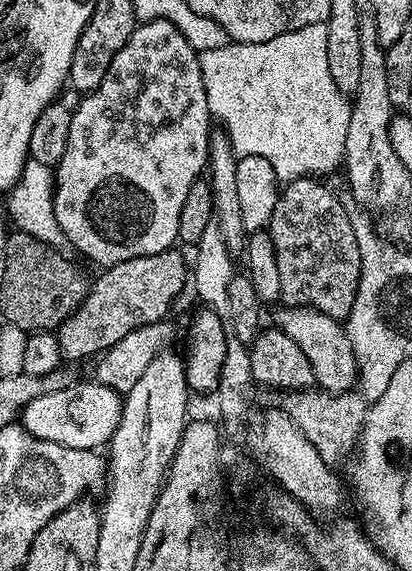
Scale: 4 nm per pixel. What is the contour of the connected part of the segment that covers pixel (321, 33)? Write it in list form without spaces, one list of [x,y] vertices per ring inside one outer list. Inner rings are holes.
[[[326,23],[305,26],[301,30],[293,30],[281,34],[277,38],[269,38],[269,42],[257,42],[256,44],[237,44],[228,42],[225,46],[216,48],[205,48],[199,52],[199,65],[201,66],[201,78],[205,82],[205,94],[207,105],[212,117],[221,123],[222,131],[226,132],[231,140],[231,149],[235,151],[236,157],[252,156],[253,158],[265,158],[269,166],[277,174],[280,182],[289,180],[300,180],[302,176],[312,178],[318,177],[319,172],[327,172],[344,161],[343,151],[345,150],[345,134],[349,134],[349,118],[351,117],[351,104],[348,97],[337,90],[337,82],[333,82],[333,74],[329,72],[329,58],[325,54],[325,42],[327,41]]]

